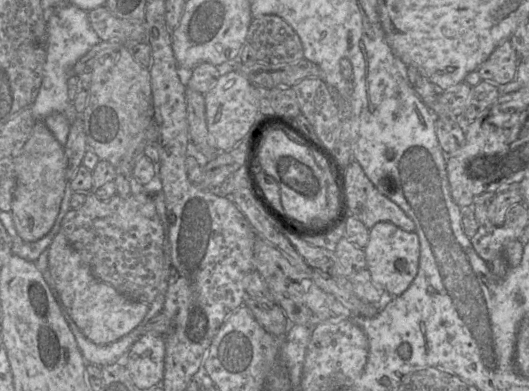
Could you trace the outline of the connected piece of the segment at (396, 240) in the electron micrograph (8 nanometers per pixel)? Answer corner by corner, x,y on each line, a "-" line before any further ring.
387,221
378,222
369,229
364,253
366,269
370,272
373,283
389,297
397,297
406,291
418,273
420,244
415,231
404,231

